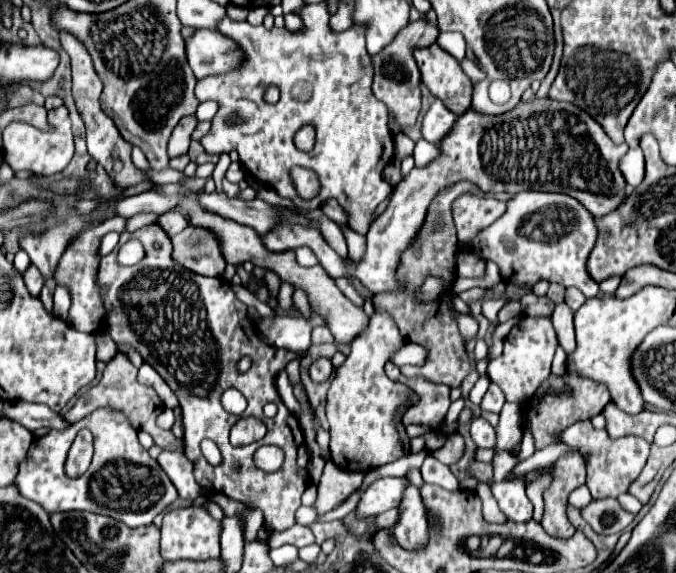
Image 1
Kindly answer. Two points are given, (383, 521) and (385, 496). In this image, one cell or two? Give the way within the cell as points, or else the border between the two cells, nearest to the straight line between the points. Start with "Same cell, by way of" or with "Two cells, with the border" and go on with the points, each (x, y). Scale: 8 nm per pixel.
Two cells, with the border (376, 516), (380, 515), (380, 513), (385, 513), (386, 511), (393, 509), (394, 507), (400, 506)

